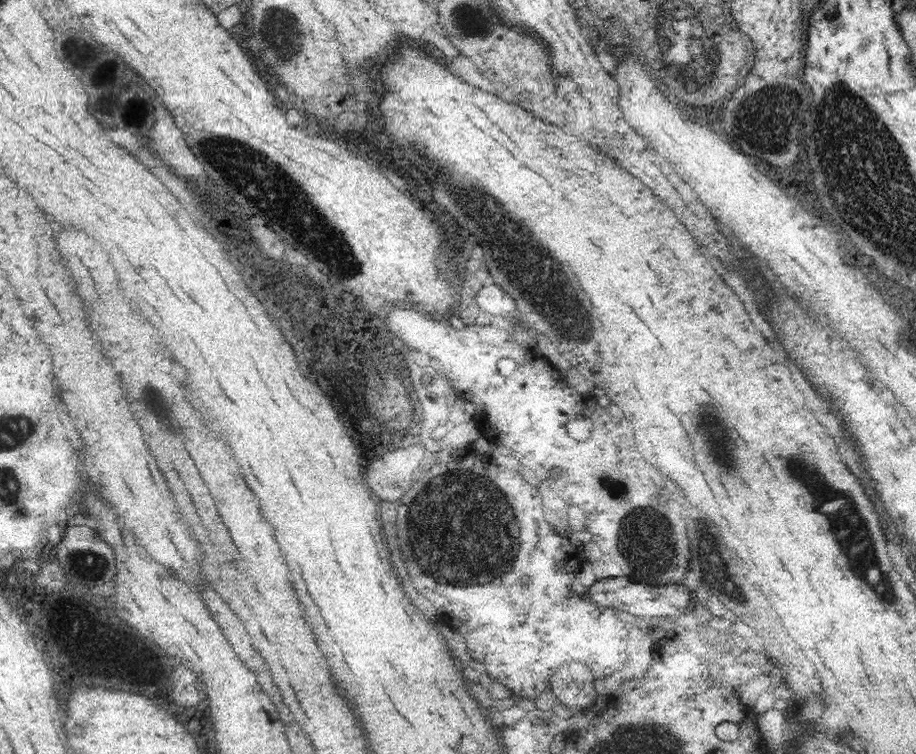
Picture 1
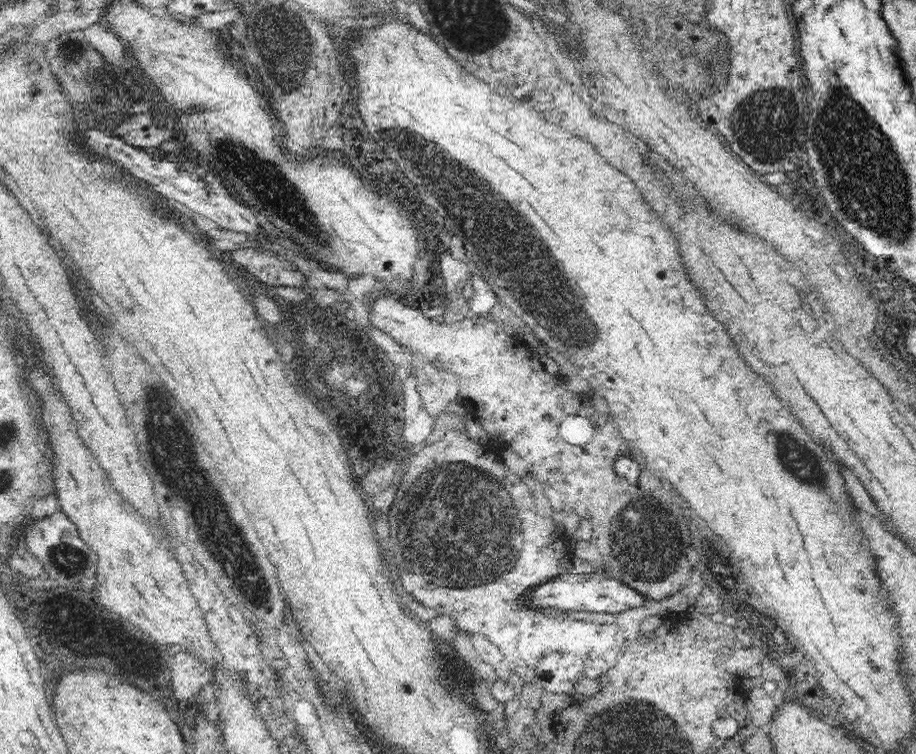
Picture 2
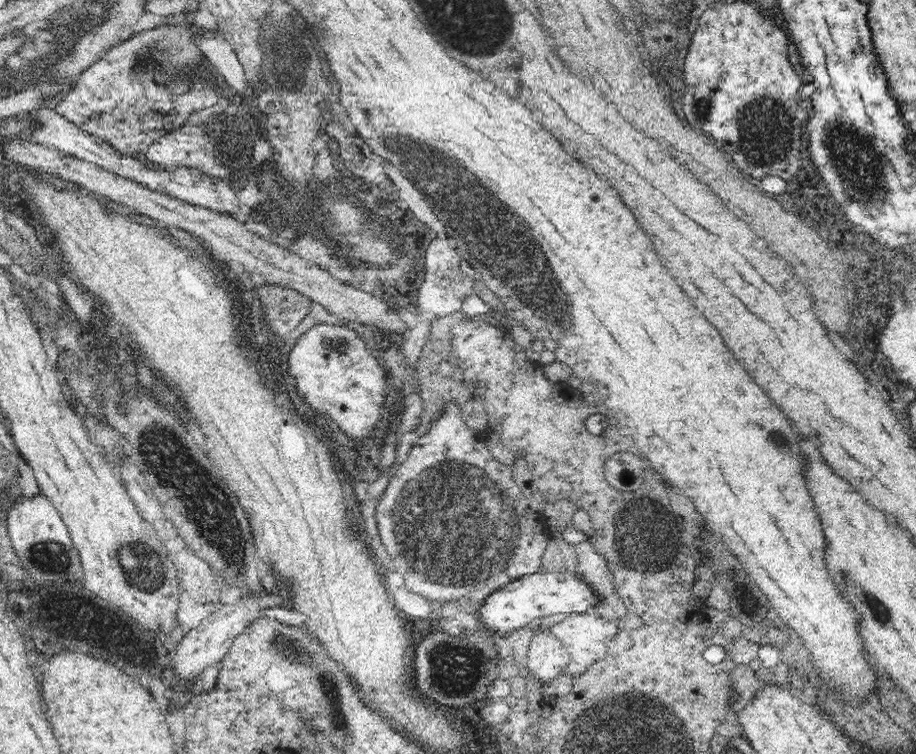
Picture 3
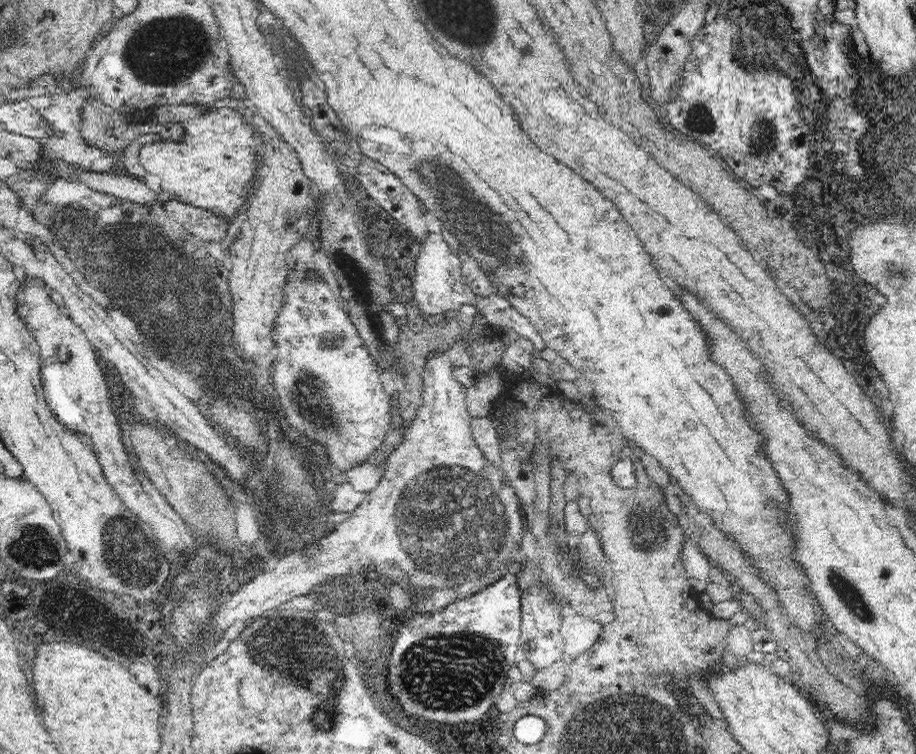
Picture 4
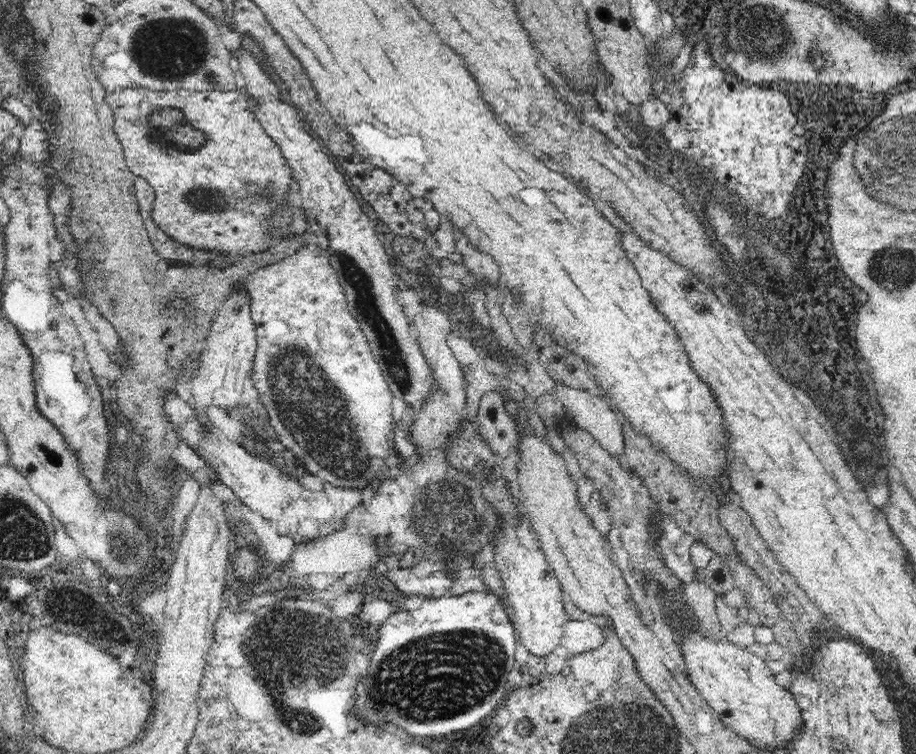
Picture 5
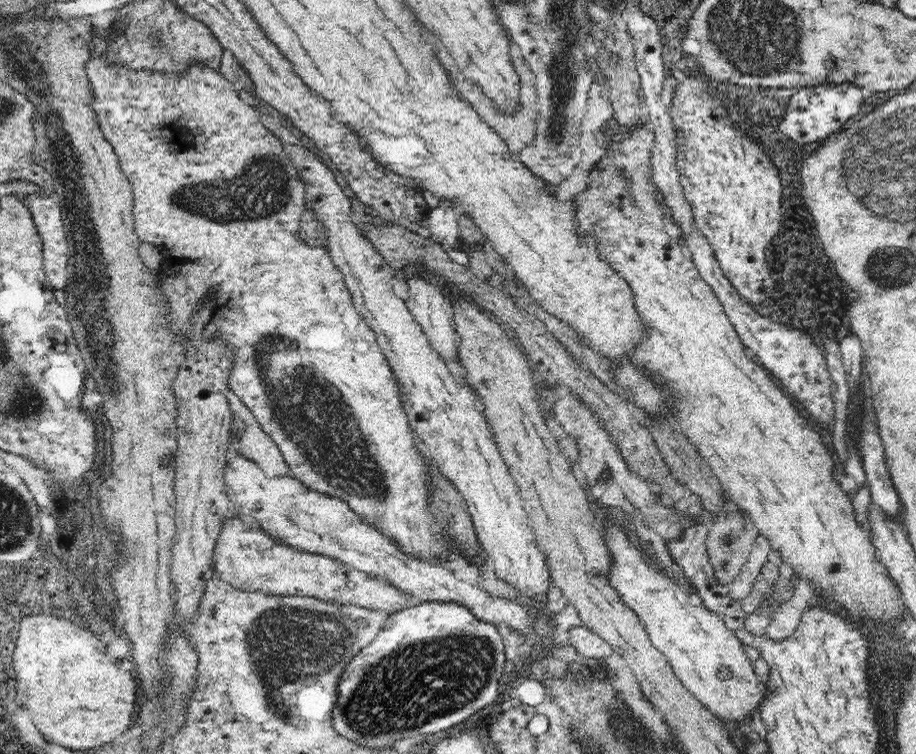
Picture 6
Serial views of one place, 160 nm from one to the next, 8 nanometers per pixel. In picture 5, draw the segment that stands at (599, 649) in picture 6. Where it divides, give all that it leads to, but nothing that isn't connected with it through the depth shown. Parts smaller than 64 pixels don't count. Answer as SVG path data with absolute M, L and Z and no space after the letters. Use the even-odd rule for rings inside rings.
M569 618L564 623L562 646L568 648L568 652L588 652L598 648L602 643L602 629L588 619L572 620Z

